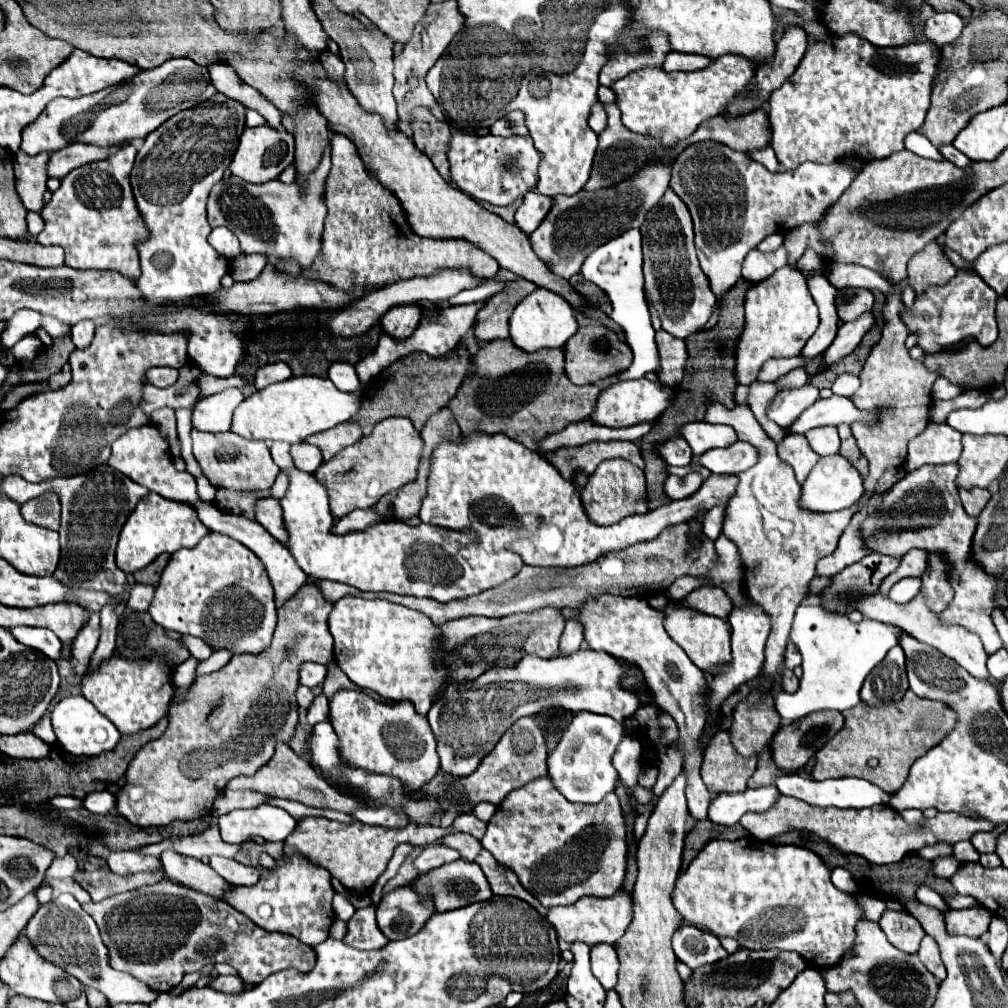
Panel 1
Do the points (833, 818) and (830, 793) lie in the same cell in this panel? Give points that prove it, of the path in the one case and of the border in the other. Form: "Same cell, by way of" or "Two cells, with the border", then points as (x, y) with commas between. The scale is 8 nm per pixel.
Two cells, with the border (782, 796), (794, 797), (809, 805), (822, 808), (864, 809), (874, 807), (875, 805), (888, 805)

